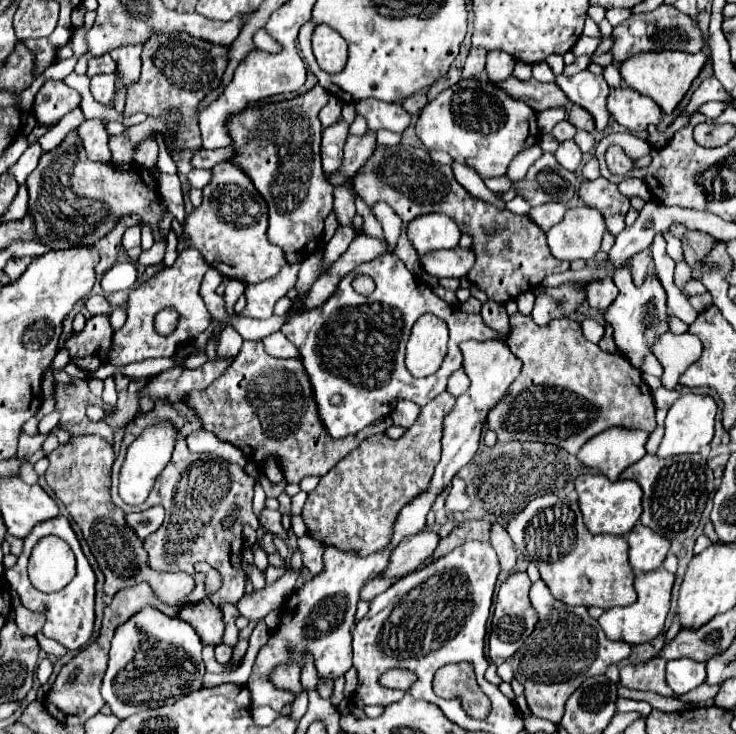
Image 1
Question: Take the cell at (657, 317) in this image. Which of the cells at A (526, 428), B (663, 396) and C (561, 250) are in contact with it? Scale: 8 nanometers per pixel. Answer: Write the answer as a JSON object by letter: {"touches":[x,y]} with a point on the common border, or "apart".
{"A":{"touches":[628,360]},"B":"apart","C":"apart"}

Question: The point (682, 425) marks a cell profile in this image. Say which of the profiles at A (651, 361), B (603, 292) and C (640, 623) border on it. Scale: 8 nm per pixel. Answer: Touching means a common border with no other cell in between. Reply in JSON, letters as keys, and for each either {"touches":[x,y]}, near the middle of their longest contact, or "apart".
{"A":"apart","B":"apart","C":"apart"}

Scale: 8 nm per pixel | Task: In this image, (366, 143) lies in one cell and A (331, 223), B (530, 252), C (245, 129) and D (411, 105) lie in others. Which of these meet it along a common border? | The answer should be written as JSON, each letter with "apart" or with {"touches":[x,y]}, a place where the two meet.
{"A":"apart","B":{"touches":[363,164]},"C":{"touches":[327,182]},"D":"apart"}

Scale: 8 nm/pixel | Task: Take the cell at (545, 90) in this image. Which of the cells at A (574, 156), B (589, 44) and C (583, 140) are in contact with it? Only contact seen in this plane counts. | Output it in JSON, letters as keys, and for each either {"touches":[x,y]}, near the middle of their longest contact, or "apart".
{"A":"apart","B":"apart","C":"apart"}

